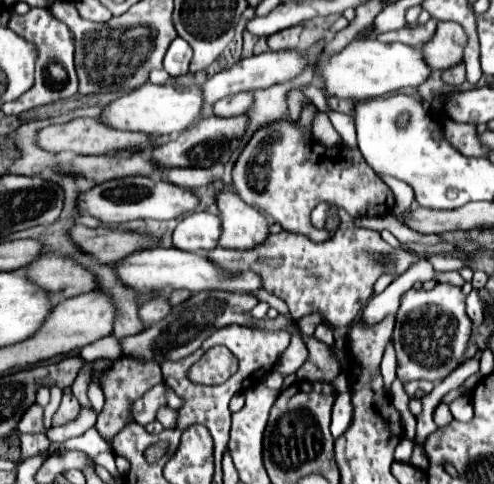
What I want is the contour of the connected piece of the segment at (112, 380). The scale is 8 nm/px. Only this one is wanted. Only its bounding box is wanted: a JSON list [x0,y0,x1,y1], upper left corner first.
[96,357,162,439]

